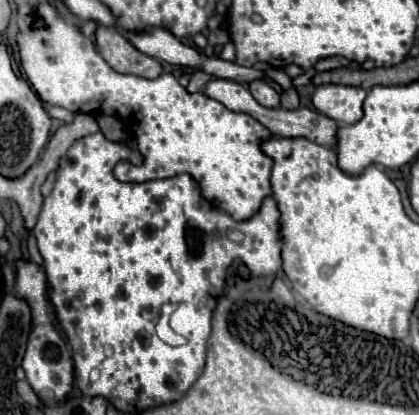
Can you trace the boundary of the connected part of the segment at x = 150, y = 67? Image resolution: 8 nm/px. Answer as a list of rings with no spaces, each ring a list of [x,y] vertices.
[[[98,26],[96,46],[102,58],[120,74],[134,74],[152,80],[162,72],[162,64],[156,58],[138,52],[116,28]]]

